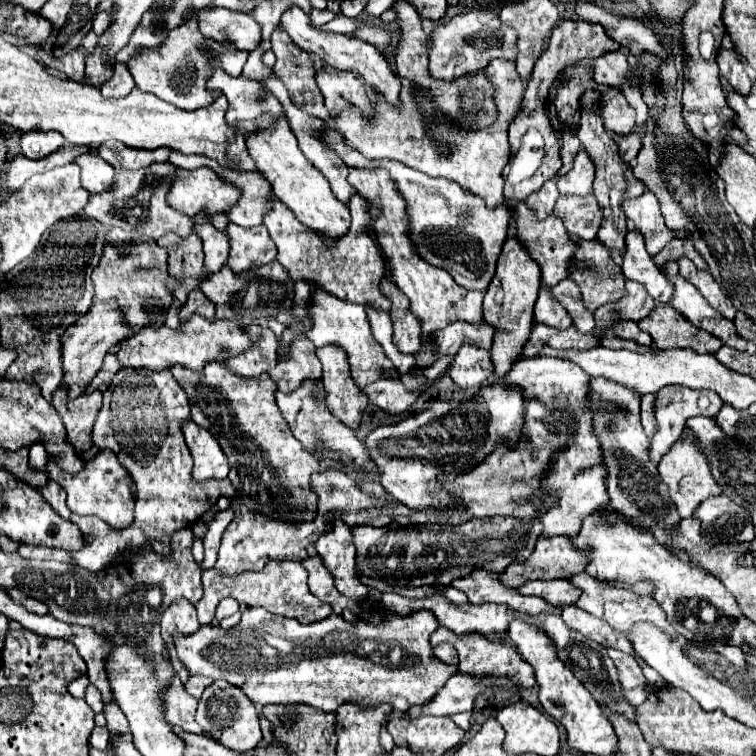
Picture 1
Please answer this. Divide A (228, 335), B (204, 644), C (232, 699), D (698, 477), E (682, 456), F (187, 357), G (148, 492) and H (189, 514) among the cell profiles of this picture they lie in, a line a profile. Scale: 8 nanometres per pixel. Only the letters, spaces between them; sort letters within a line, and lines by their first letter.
A F
B
C
D E
G H

